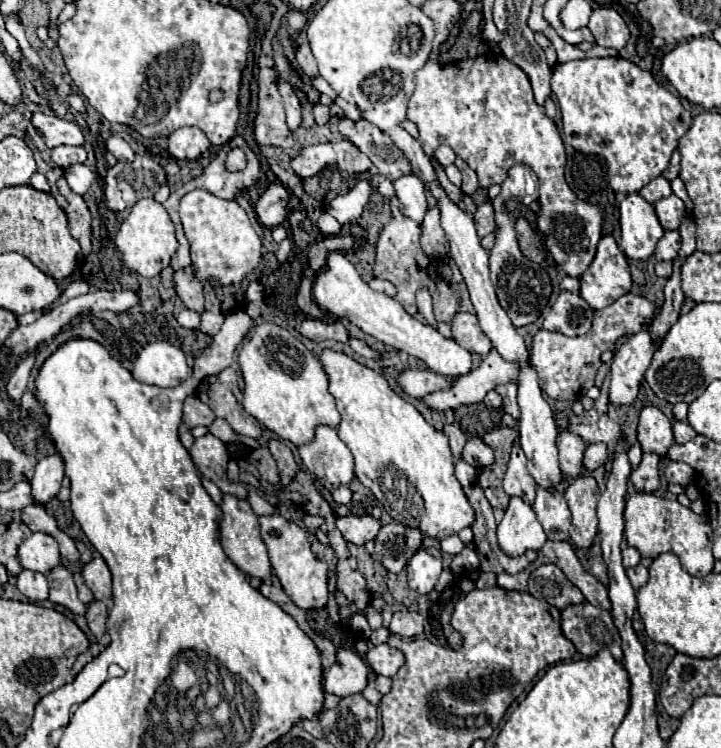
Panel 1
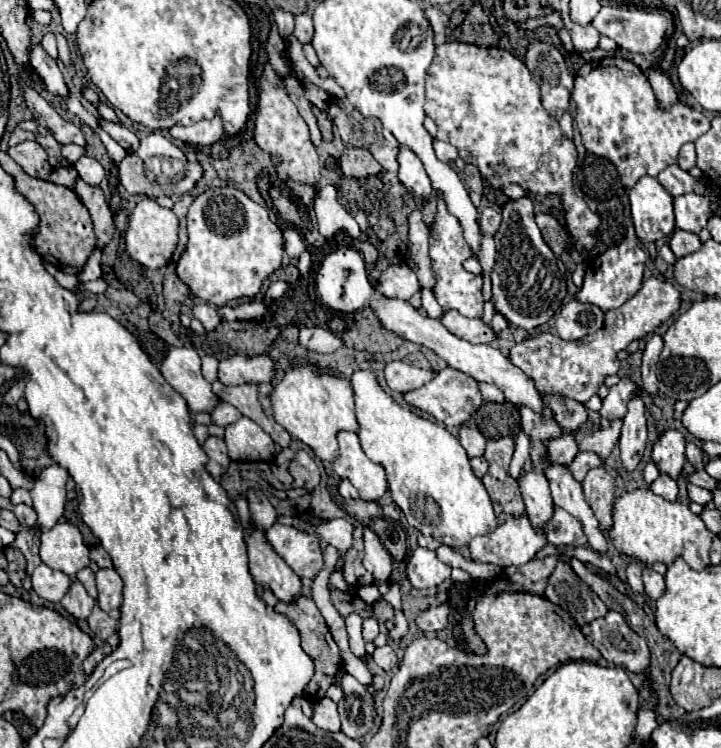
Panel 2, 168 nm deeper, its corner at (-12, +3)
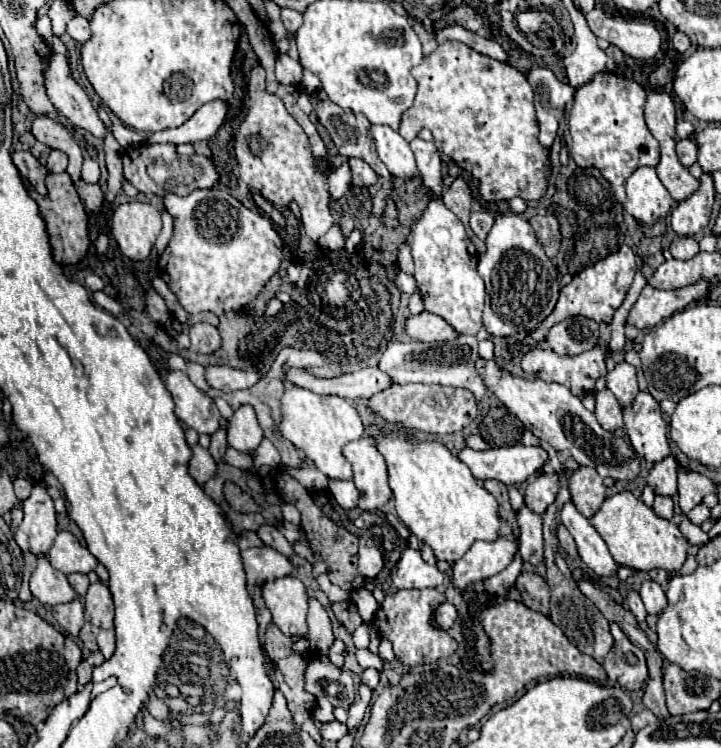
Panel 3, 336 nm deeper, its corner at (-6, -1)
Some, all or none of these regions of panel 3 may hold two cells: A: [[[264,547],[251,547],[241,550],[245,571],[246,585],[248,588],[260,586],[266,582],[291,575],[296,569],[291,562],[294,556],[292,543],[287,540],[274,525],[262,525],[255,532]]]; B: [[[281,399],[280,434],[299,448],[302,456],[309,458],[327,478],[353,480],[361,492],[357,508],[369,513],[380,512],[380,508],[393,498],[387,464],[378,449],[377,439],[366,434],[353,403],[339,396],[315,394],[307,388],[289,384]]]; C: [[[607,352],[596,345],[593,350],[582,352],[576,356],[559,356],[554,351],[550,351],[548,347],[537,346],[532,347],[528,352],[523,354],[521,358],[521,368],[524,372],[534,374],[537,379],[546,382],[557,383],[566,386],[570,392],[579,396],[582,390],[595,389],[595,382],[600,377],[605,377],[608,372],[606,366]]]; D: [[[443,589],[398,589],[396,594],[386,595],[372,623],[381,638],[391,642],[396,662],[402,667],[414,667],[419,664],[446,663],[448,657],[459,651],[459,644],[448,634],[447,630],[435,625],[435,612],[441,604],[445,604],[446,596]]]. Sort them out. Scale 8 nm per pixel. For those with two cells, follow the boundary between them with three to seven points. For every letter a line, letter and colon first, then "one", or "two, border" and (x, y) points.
A: two, border (264, 545), (269, 545), (279, 551), (290, 561)
B: two, border (365, 434), (360, 438), (350, 441), (342, 449), (343, 455), (351, 466), (353, 479)
C: one
D: one

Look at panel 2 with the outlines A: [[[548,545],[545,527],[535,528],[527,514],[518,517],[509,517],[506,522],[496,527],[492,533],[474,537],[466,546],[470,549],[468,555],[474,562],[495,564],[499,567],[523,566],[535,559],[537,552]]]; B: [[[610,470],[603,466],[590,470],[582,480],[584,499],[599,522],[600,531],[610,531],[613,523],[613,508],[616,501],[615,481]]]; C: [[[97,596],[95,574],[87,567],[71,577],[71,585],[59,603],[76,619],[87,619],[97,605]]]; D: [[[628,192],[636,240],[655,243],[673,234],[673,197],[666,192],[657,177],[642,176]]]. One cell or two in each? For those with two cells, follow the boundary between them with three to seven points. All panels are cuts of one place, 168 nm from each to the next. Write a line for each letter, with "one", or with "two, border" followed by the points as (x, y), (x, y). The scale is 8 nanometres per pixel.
A: one
B: one
C: two, border (74, 577), (83, 588), (95, 600)
D: one

